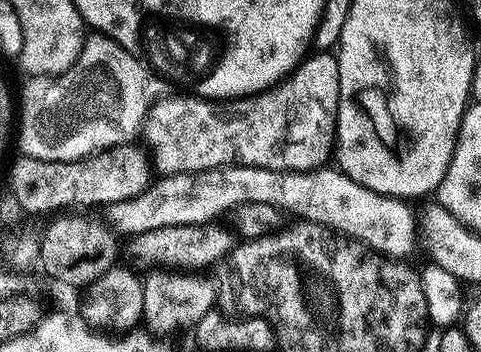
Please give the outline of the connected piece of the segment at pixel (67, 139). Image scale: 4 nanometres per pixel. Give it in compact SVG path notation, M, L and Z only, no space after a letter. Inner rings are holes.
M98 32L92 33L86 39L81 48L81 52L77 56L77 60L71 67L69 67L64 74L57 74L54 76L43 76L38 80L27 80L23 86L23 94L21 90L21 97L17 102L17 146L19 146L24 155L29 158L36 158L37 160L53 160L54 162L68 162L69 160L77 160L78 158L88 158L89 155L97 153L99 150L108 150L110 146L126 146L136 141L135 137L140 137L143 124L147 120L149 108L153 107L164 93L165 87L164 79L160 78L146 61L138 53L125 49L121 44L117 44L114 40L107 37L106 34Z

